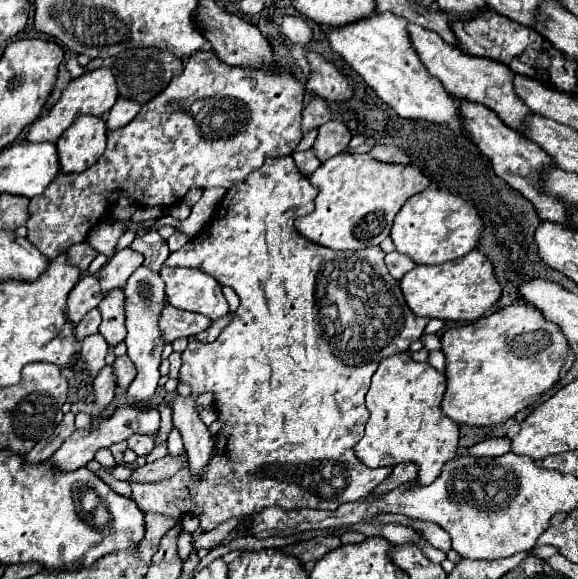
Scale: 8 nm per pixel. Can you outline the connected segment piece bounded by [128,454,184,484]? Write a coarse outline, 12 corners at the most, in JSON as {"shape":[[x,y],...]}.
{"shape":[[164,456],[136,468],[132,482],[160,482],[184,466],[180,456]]}

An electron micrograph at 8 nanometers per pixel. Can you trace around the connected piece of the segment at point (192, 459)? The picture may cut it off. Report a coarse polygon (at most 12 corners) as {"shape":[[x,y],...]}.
{"shape":[[176,396],[172,420],[182,434],[194,480],[216,446],[198,418],[196,398]]}

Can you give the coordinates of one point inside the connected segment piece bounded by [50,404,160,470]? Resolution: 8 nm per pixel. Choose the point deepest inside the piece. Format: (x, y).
(78, 450)

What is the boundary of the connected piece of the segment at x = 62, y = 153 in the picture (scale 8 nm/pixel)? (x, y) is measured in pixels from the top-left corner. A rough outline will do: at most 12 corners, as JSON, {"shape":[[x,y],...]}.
{"shape":[[80,116],[56,142],[62,174],[96,164],[106,122]]}

